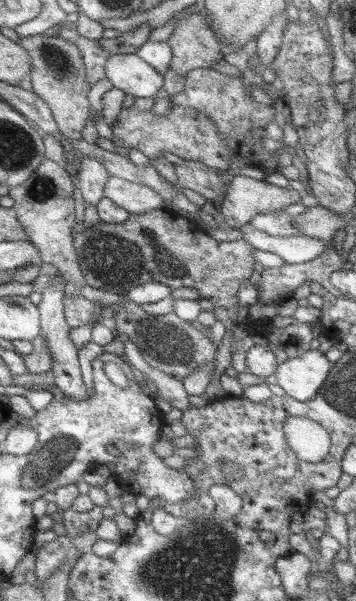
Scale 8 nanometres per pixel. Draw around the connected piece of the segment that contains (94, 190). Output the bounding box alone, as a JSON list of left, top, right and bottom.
[75,155,110,207]

